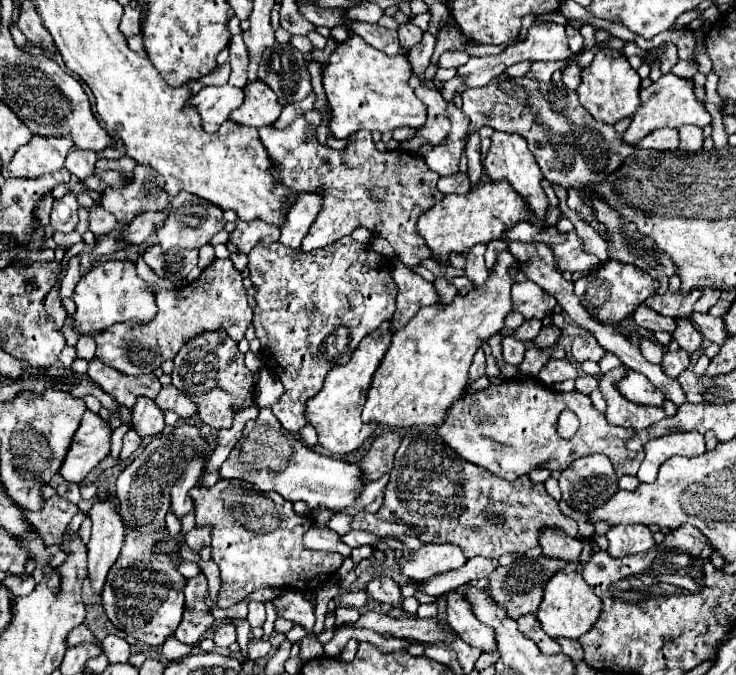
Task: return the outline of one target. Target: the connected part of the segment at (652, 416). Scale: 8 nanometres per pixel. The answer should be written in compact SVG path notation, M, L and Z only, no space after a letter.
M624 364L612 372L608 372L606 376L600 378L600 390L604 394L604 398L608 400L608 410L606 410L606 418L610 420L610 424L616 426L624 426L624 428L634 428L634 430L642 430L648 428L650 424L656 424L658 420L662 420L664 408L656 408L656 406L640 406L634 404L626 398L620 396L620 390L616 388L616 384L624 378L624 374L630 368L626 368Z

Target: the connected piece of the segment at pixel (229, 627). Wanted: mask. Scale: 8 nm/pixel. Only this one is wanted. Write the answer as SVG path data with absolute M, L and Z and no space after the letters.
M224 622L214 630L214 642L218 648L228 648L236 640L236 626L232 622Z

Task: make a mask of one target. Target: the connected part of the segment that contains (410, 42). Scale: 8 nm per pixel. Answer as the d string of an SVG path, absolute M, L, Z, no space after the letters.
M406 22L406 24L398 26L398 36L400 36L400 44L402 44L404 48L412 48L414 44L418 44L418 40L422 40L424 32L422 32L416 24Z

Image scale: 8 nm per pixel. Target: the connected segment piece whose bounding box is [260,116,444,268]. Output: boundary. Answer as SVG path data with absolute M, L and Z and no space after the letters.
M304 116L284 130L262 126L260 140L270 156L276 180L294 192L294 200L306 192L322 194L322 210L306 234L306 242L302 242L304 252L324 248L348 236L356 226L364 226L374 236L386 238L408 268L430 256L430 250L416 232L416 222L426 210L440 202L444 194L436 188L440 176L426 168L420 154L406 150L378 152L368 130L354 132L346 148L332 150L318 142L316 132L312 132Z

